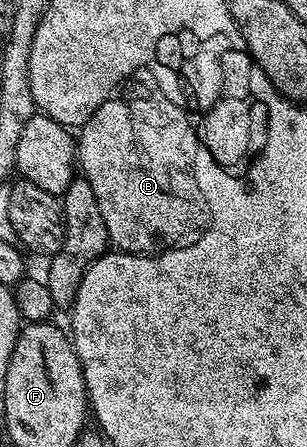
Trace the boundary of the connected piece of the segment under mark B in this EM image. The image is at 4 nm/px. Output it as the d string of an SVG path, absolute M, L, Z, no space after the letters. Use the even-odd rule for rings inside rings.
M108 99L105 104L103 104L101 107L97 107L97 111L90 117L90 119L87 121L87 124L85 126L85 129L80 130L77 135L77 165L78 168L81 170L82 176L86 179L86 181L89 183L89 187L93 187L93 195L97 195L97 207L101 207L101 219L105 219L105 227L107 228L107 236L109 238L110 244L114 246L118 252L124 254L124 255L158 255L160 253L166 253L169 249L174 249L177 246L180 246L183 242L186 242L188 240L187 237L190 235L191 232L194 231L195 228L201 225L201 202L199 199L199 192L197 191L197 183L193 183L193 166L191 165L191 161L193 160L193 155L199 153L199 148L196 146L196 136L194 132L189 128L188 124L188 118L187 118L187 112L184 109L184 106L181 105L175 105L173 102L166 100L166 99L158 99L159 101L155 101L152 103L152 105L146 105L143 101L135 101L132 103L132 105L129 105L125 101L115 101L116 99ZM131 123L137 123L137 127L141 127L143 129L143 133L151 133L151 131L155 131L161 139L157 139L157 149L153 151L153 149L147 149L147 145L141 145L141 141L137 141L137 139L133 139L133 133L131 133L131 129L137 129L135 125L131 125Z

